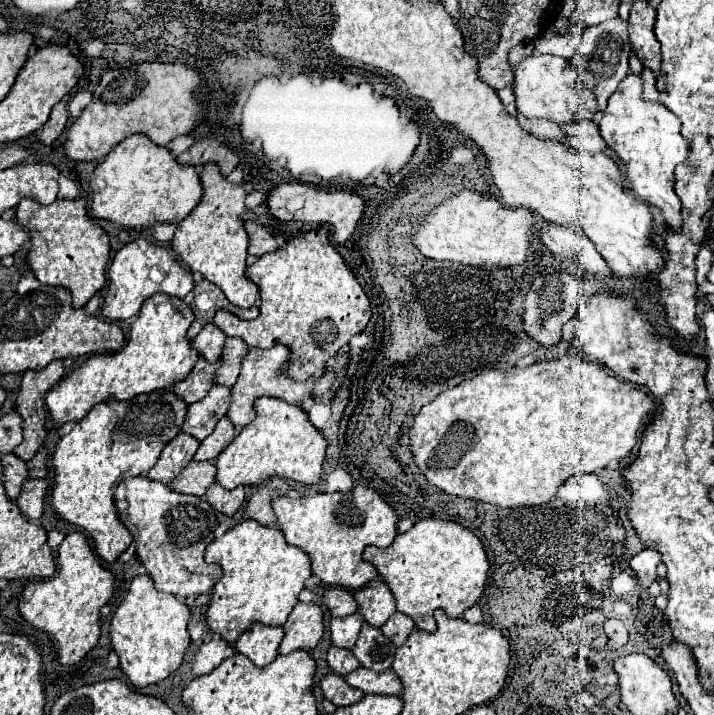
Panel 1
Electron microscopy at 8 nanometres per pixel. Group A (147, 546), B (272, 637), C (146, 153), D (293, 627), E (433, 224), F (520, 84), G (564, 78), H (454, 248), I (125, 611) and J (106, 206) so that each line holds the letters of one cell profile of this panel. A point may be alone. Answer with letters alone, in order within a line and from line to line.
A
B
C J
D
E H
F G
I

